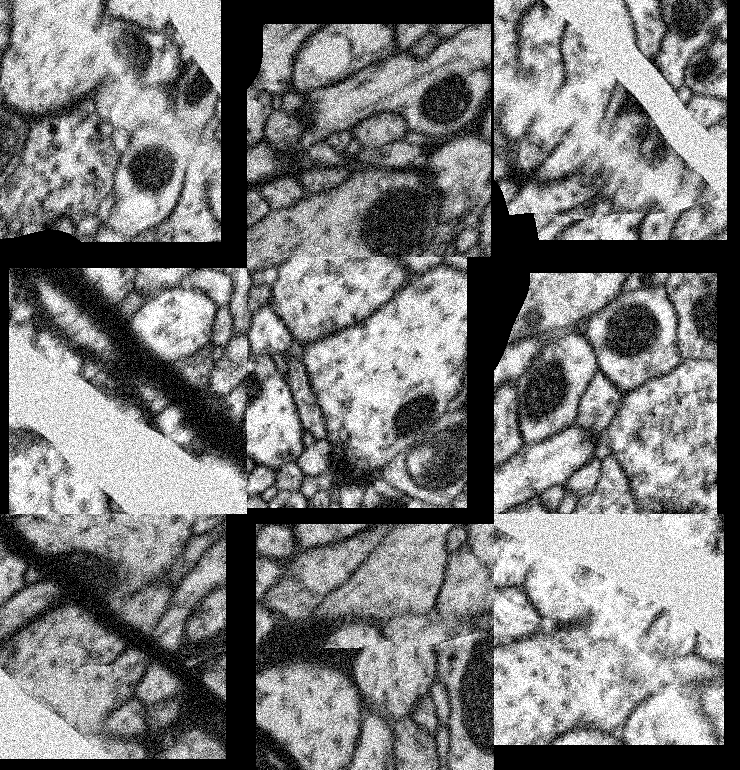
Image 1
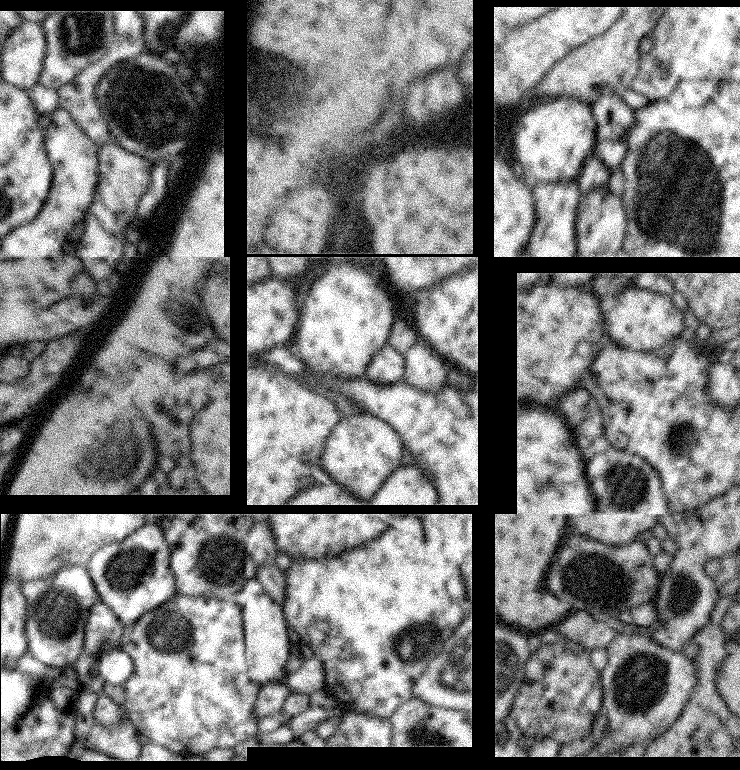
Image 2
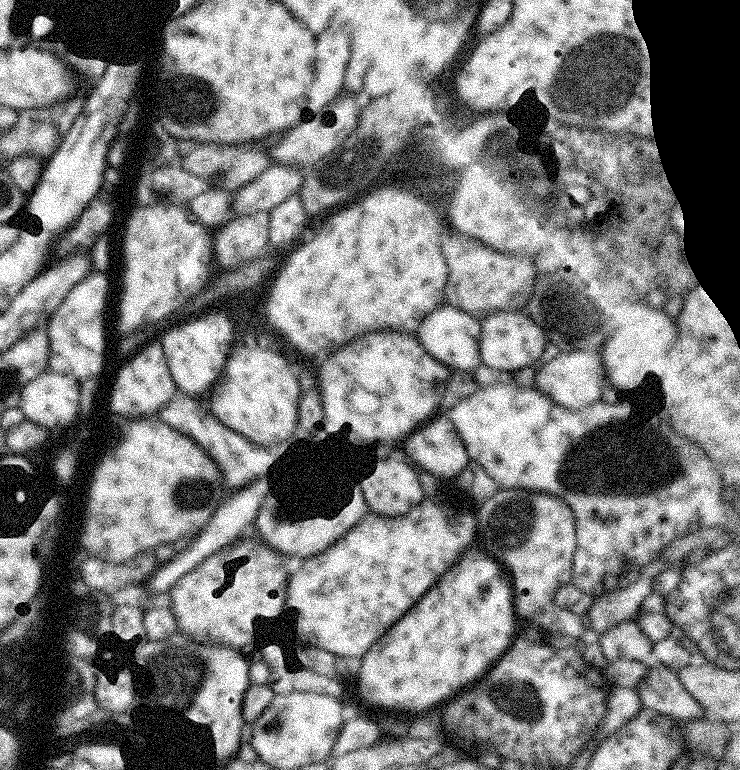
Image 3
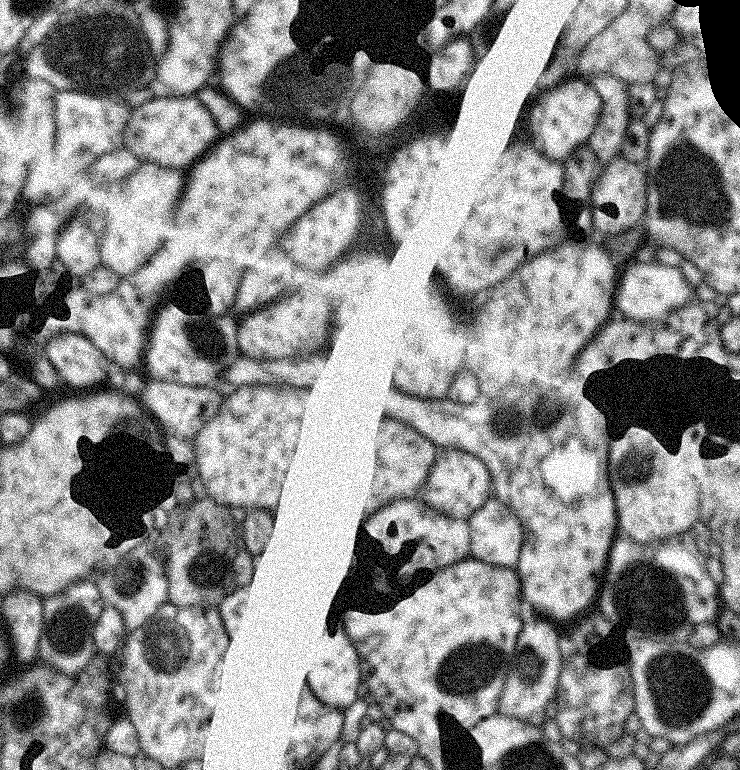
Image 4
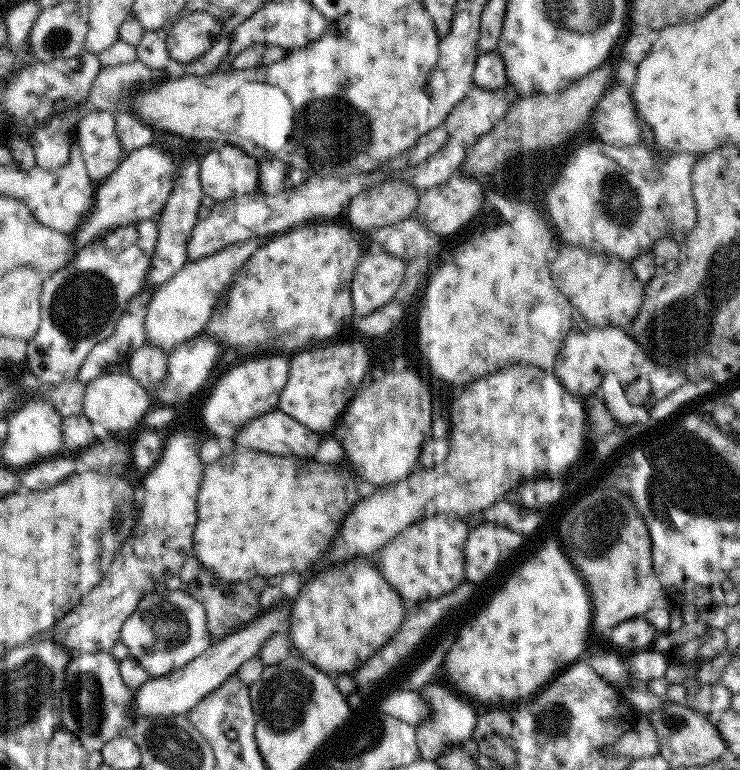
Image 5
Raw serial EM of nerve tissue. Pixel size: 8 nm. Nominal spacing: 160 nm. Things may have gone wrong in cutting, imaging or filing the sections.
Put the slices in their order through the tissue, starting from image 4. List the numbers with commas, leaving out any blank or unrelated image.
4, 2, 1, 5, 3

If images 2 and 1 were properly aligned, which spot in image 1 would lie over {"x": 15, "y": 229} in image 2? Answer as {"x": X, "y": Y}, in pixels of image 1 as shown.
{"x": 542, "y": 166}

